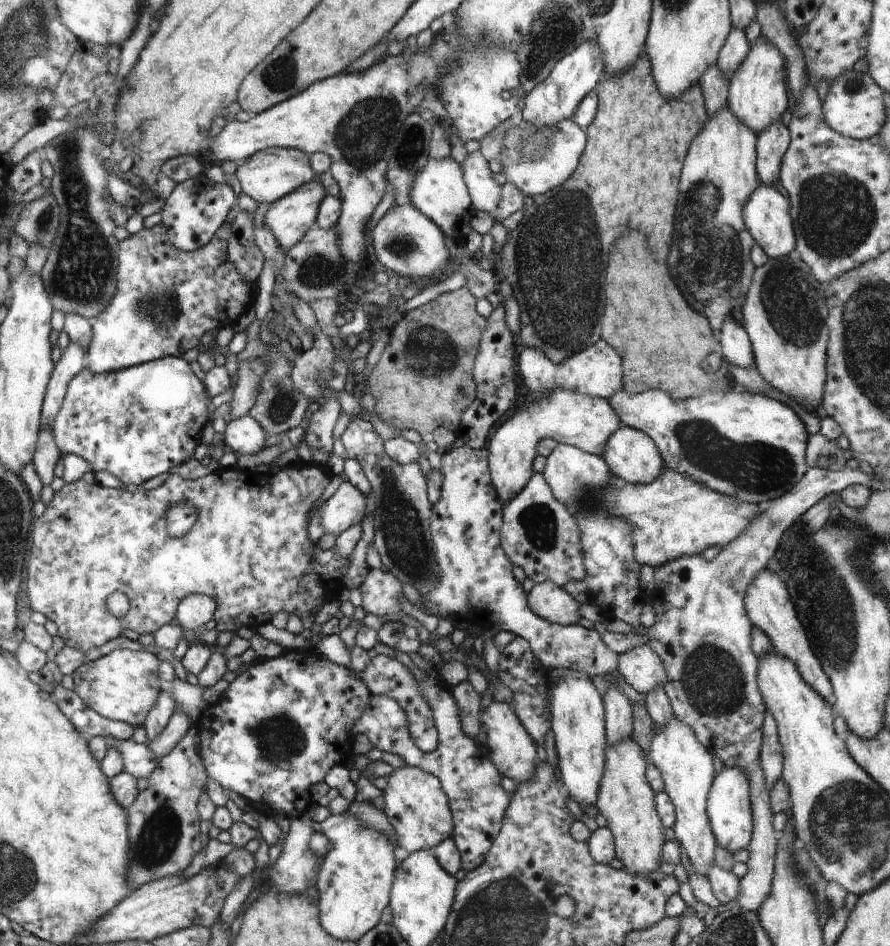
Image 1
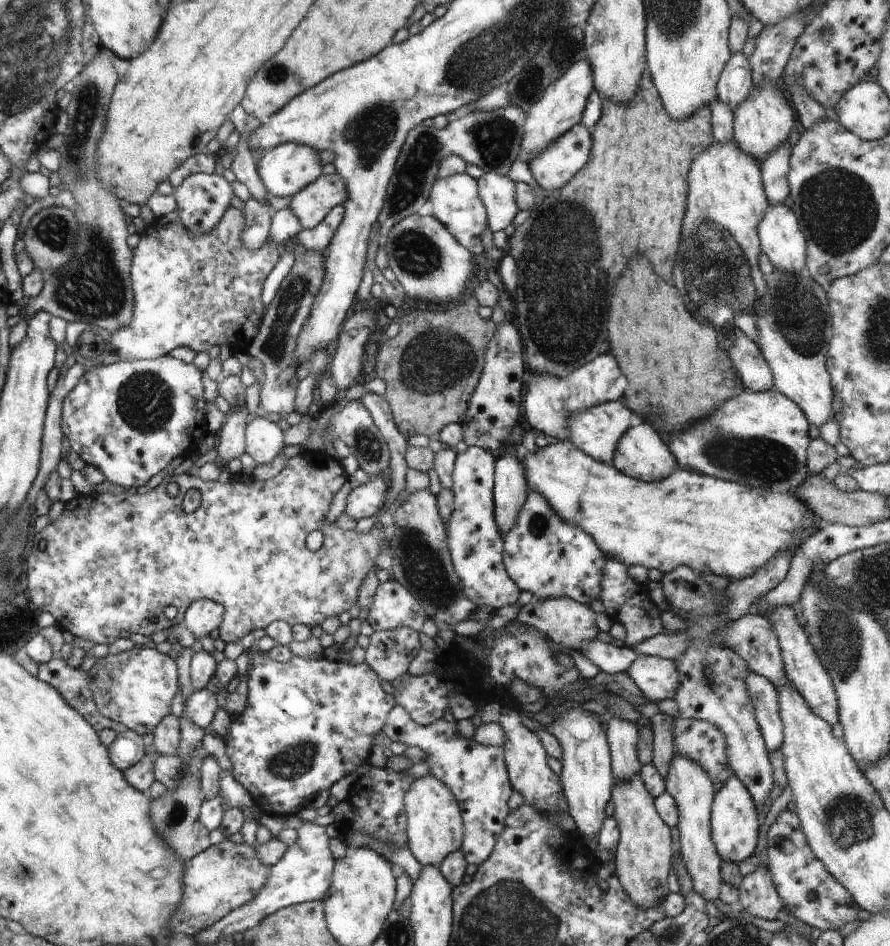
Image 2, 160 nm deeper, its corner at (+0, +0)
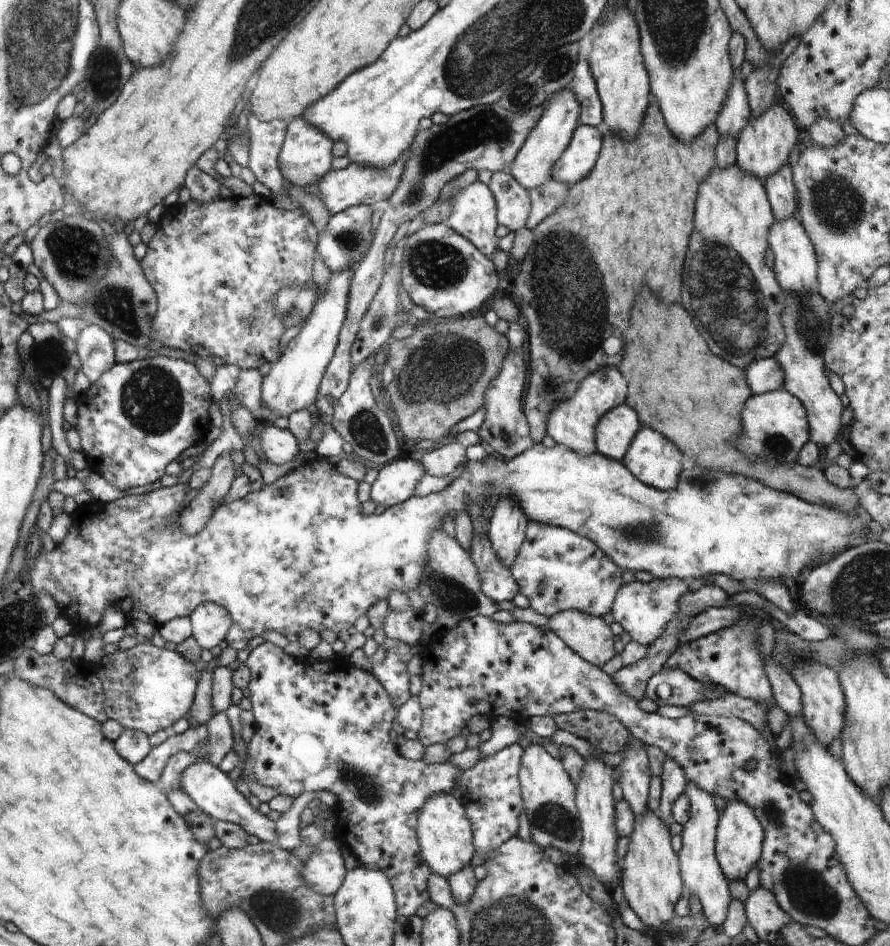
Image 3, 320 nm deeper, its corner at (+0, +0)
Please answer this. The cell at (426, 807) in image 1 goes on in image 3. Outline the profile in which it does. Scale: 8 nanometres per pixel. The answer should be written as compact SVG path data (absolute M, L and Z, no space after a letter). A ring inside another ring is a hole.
M441 793L425 804L417 824L418 838L432 872L449 879L470 866L475 847L472 846L473 828L470 828L470 823L464 804L453 797L453 793Z

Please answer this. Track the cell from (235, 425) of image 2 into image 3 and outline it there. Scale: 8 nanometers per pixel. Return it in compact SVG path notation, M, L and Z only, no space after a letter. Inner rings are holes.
M223 452L211 468L211 476L201 486L198 494L183 508L179 516L181 528L188 535L204 530L213 515L213 510L224 503L230 485L234 480L235 466L230 452Z

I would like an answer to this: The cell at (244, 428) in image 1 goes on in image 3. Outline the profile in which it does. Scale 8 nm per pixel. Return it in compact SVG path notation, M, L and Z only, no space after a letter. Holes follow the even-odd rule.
M263 422L259 433L266 462L282 466L299 453L299 442L288 429L279 429Z

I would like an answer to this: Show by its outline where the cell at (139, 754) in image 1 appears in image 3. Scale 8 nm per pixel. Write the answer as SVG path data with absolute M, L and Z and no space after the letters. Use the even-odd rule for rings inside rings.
M202 761L190 765L182 773L180 784L182 791L188 794L209 818L239 824L249 835L253 834L262 842L276 842L275 822L252 807L248 799L236 789L228 775L212 763Z

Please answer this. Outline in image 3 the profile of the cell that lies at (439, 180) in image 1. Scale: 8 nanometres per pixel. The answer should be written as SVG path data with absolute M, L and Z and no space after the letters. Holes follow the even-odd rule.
M478 180L454 197L453 209L445 224L472 241L486 256L494 256L498 246L496 201L489 185Z

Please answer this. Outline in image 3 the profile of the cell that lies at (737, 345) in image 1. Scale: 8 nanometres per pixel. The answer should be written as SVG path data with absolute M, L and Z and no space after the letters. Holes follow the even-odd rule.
M772 357L757 360L744 370L754 395L779 391L783 388L785 381L783 370L780 363Z

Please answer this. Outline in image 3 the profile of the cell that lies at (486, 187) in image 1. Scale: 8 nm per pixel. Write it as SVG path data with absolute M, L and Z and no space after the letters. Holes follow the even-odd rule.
M503 171L492 173L489 188L499 204L498 220L514 233L524 227L531 211L527 190Z

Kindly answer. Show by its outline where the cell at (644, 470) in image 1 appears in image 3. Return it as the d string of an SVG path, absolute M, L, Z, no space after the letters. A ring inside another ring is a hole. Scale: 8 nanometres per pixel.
M642 426L640 432L633 440L629 452L626 454L622 464L633 473L638 480L651 487L662 489L663 491L674 490L680 480L684 469L682 468L682 452L662 433L654 429Z

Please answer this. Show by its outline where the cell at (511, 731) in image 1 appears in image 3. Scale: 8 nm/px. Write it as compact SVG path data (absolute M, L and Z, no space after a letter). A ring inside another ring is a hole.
M531 743L524 749L519 780L527 806L526 816L530 824L533 842L542 848L552 846L571 856L571 861L579 861L583 842L582 820L575 803L577 788L559 758L551 756L542 745Z

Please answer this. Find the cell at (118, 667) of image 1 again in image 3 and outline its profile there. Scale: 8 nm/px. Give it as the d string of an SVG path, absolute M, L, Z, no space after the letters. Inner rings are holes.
M145 639L131 649L103 656L96 671L105 694L103 709L107 718L118 721L124 729L142 731L148 736L170 729L176 720L192 710L202 665L186 659L178 651L156 648Z

